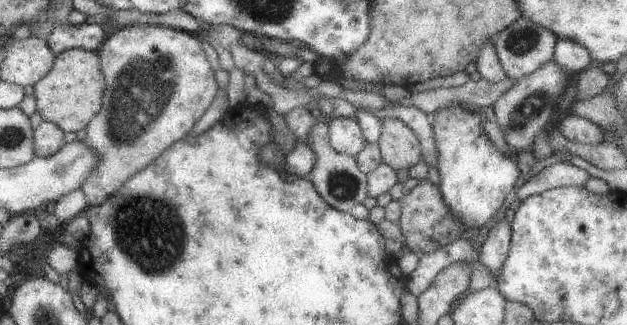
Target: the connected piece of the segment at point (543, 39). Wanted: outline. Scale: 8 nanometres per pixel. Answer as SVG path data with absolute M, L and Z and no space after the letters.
M519 17L496 35L497 57L509 78L521 78L552 58L556 36Z

